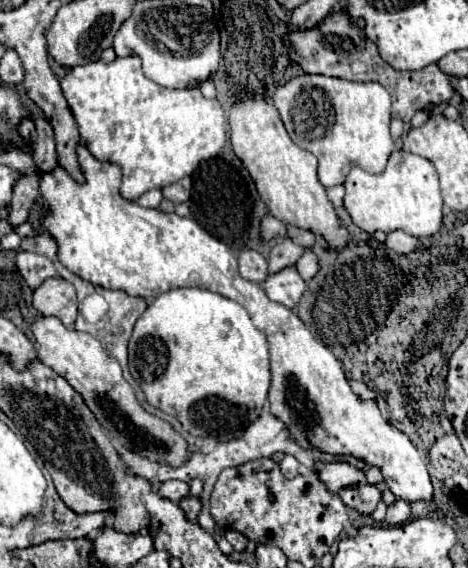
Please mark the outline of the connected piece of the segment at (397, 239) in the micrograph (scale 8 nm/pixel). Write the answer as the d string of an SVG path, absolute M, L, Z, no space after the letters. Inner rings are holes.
M396 230L396 232L390 232L388 238L386 238L386 246L394 252L400 252L400 254L408 254L416 248L418 244L418 238L402 232L402 230Z

